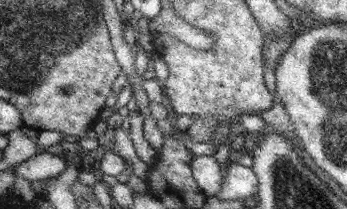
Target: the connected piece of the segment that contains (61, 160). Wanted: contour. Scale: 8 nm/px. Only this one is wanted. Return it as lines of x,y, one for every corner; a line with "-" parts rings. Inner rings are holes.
47,153
36,155
24,164
18,165
17,175
20,175
33,184
40,184
58,178
67,170
68,161
64,155

